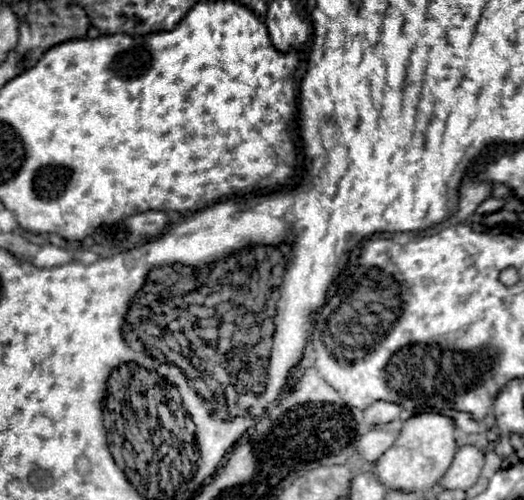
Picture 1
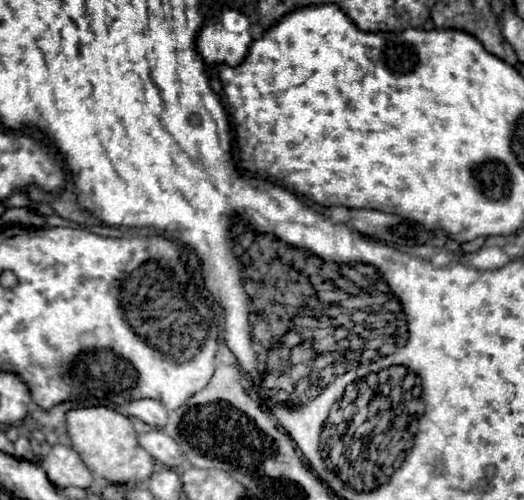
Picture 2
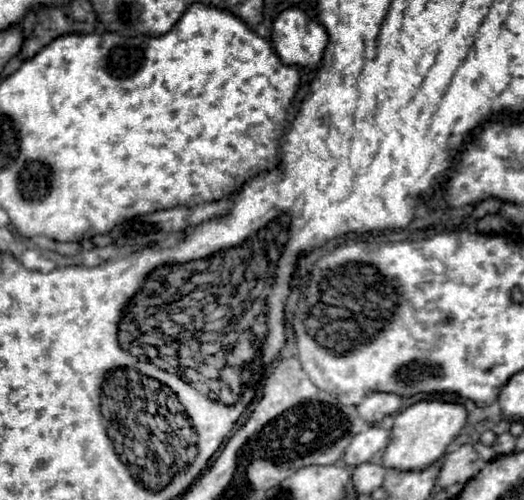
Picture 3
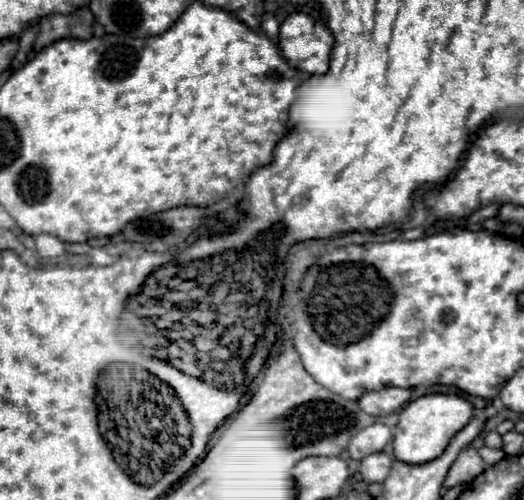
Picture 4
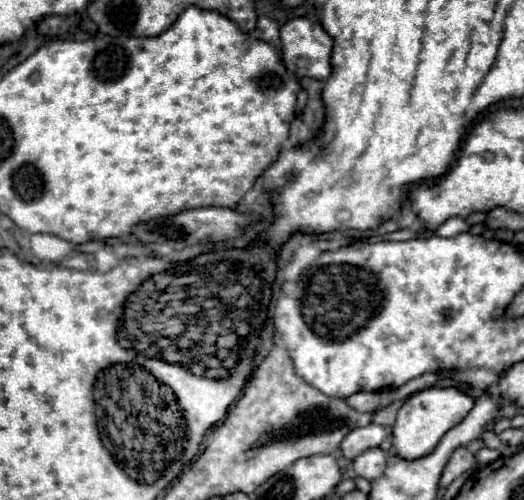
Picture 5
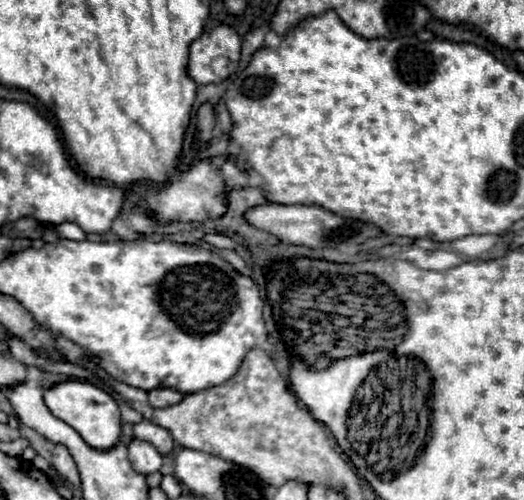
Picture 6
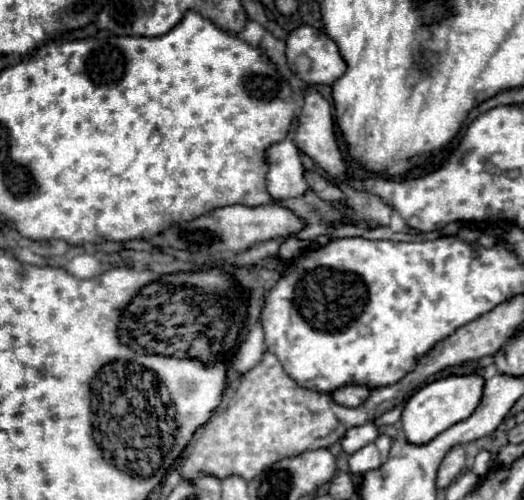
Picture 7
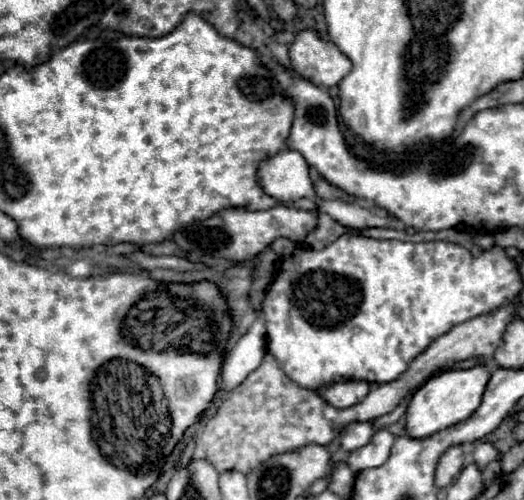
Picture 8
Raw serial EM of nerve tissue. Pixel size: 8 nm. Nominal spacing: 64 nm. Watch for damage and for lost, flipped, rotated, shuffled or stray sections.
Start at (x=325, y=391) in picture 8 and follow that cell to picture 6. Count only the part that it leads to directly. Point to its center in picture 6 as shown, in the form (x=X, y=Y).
(x=160, y=397)

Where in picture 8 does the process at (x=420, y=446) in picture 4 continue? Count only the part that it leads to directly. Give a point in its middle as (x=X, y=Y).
(x=451, y=397)

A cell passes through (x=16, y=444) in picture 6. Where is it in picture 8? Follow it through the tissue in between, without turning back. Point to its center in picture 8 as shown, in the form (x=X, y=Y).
(x=516, y=457)

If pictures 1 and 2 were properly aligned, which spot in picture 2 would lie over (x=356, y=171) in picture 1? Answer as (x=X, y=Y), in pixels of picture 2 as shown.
(x=172, y=163)

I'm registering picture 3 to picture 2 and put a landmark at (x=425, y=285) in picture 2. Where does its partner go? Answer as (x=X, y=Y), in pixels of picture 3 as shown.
(x=102, y=287)

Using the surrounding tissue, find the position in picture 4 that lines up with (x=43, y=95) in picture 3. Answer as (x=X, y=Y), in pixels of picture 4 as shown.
(x=43, y=99)

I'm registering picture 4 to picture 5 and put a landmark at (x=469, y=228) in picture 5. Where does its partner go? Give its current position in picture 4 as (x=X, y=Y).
(x=474, y=227)

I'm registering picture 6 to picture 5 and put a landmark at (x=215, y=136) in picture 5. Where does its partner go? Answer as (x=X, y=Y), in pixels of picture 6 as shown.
(x=308, y=137)

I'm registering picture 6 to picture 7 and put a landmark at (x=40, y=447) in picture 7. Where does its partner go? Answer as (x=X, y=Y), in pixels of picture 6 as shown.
(x=485, y=446)

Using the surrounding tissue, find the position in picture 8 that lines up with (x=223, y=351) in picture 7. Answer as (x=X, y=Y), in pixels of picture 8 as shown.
(x=223, y=351)

